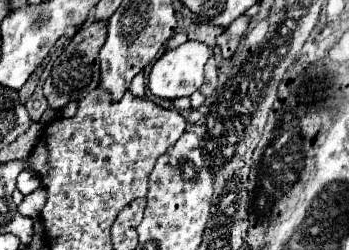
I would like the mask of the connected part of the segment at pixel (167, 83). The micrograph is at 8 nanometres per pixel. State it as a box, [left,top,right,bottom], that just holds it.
[149,41,211,97]

